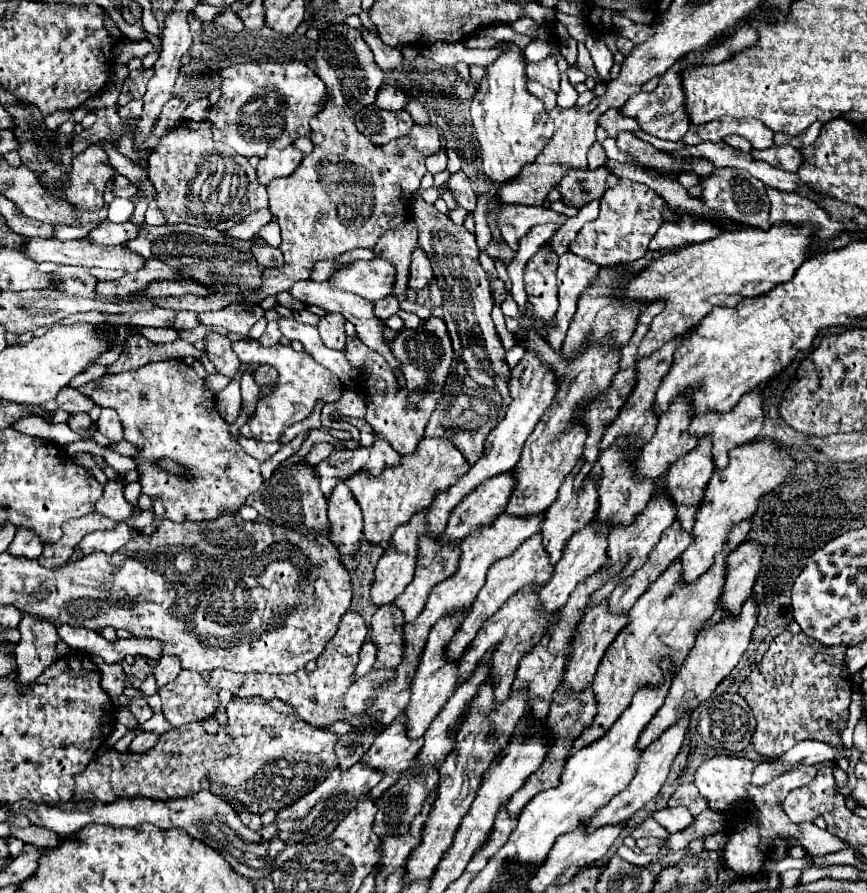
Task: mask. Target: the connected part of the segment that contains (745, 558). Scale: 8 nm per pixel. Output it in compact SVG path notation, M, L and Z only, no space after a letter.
M745 541L725 559L725 587L717 599L717 611L723 617L737 617L741 605L751 597L751 587L761 569L761 547Z

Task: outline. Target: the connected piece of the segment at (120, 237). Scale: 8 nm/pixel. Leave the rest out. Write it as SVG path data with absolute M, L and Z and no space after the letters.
M105 221L101 223L101 227L93 229L85 241L89 241L91 245L103 245L103 247L109 247L109 245L123 245L125 241L131 241L137 237L137 231L139 227L133 225L133 223L111 223L111 221Z

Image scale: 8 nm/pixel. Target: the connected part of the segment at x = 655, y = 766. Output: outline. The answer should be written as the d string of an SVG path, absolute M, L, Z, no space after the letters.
M683 715L681 721L677 721L675 725L671 725L657 741L653 741L653 743L641 753L641 761L639 761L639 765L637 765L635 777L629 781L629 785L627 785L621 793L617 793L617 795L609 801L609 805L605 805L603 809L599 809L599 811L595 813L595 817L593 817L593 819L589 821L589 825L587 825L587 831L593 831L593 829L605 827L605 825L619 825L619 823L627 821L629 817L633 817L635 811L639 811L647 801L651 801L651 799L659 793L659 789L663 787L663 783L665 783L665 779L667 779L667 775L669 775L671 763L673 763L675 755L679 753L679 747L683 745L683 737L685 737L685 733L687 733L687 727L689 727L689 715Z

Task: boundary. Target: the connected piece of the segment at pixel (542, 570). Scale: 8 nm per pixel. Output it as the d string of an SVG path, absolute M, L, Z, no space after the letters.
M533 535L529 537L527 541L523 541L523 545L509 557L497 561L489 571L487 571L487 581L483 585L483 589L477 593L473 605L471 605L471 611L467 613L467 617L463 619L461 627L457 629L457 633L451 637L451 641L447 643L445 647L445 655L447 659L453 663L461 657L461 653L469 647L469 643L475 639L477 631L481 629L481 625L493 615L497 613L497 609L511 597L515 595L517 591L521 591L523 587L535 587L539 589L541 585L545 585L545 581L549 581L553 573L553 565L549 565L549 555L545 553L543 545L541 545L541 535Z

